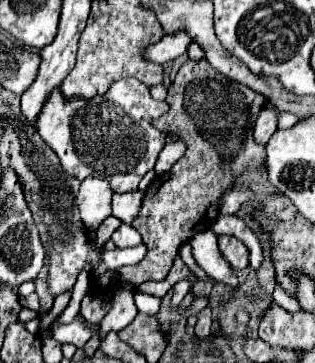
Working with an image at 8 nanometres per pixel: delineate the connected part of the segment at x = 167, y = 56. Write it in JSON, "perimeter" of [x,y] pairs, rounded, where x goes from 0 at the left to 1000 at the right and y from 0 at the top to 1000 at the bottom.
{"perimeter":[[[562,85],[543,96],[524,96],[505,118],[486,118],[479,129],[467,129],[460,157],[479,163],[486,174],[530,174],[562,163],[568,152],[594,146],[594,129],[606,118],[606,102],[594,85]]]}

